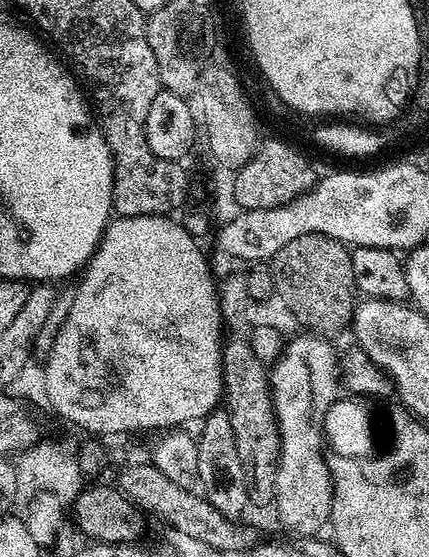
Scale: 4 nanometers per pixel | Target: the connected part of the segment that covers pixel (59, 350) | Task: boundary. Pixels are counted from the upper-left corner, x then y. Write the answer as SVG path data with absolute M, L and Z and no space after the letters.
M149 213L148 215L136 215L135 217L119 217L115 216L107 225L106 231L102 236L102 242L98 244L98 249L90 256L90 262L86 264L84 272L81 274L82 282L76 285L74 289L74 298L72 299L72 307L68 307L68 319L64 319L64 327L60 327L60 335L56 335L54 346L49 357L45 358L44 365L46 370L42 373L42 381L46 384L46 397L50 400L50 405L63 417L66 421L71 421L74 425L79 425L82 429L87 429L86 433L90 435L103 435L108 432L126 431L133 435L138 435L141 429L154 429L153 431L165 431L168 429L177 429L179 427L189 426L189 421L201 422L203 418L209 416L211 412L219 408L220 400L223 398L224 390L222 388L222 342L224 340L224 326L222 324L222 312L220 311L220 303L218 302L218 285L216 277L210 274L210 265L206 262L206 257L202 254L202 249L197 245L196 237L187 231L183 222L170 215L161 213Z

